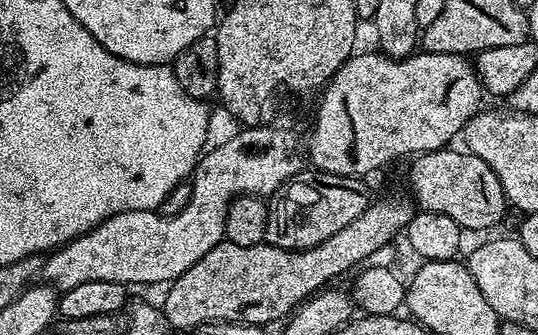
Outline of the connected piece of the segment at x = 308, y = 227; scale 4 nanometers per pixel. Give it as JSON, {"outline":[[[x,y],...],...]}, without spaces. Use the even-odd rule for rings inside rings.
{"outline":[[[307,170],[292,176],[270,197],[266,243],[293,251],[325,242],[353,222],[369,204],[367,188],[363,184],[366,183],[358,176],[342,176],[318,170]]]}

